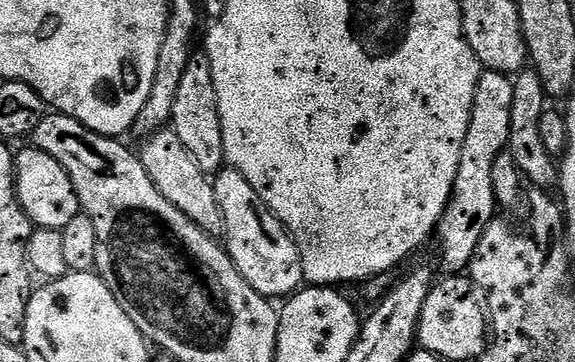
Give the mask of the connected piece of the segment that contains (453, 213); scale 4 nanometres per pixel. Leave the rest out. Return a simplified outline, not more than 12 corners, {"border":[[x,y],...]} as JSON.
{"border":[[481,71],[440,260],[463,273],[497,215],[494,162],[510,138],[512,80]]}

